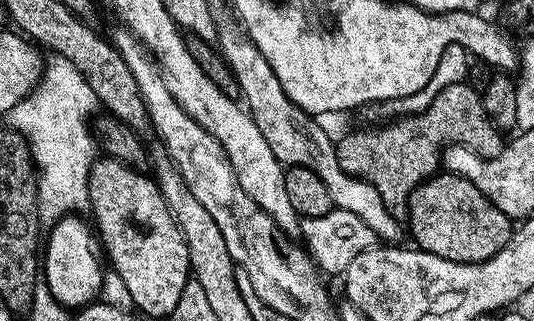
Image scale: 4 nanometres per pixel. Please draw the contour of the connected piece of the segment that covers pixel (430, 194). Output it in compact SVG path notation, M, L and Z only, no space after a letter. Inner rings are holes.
M439 171L422 181L408 201L408 225L421 251L461 264L483 264L510 240L512 221L472 182L457 172Z

